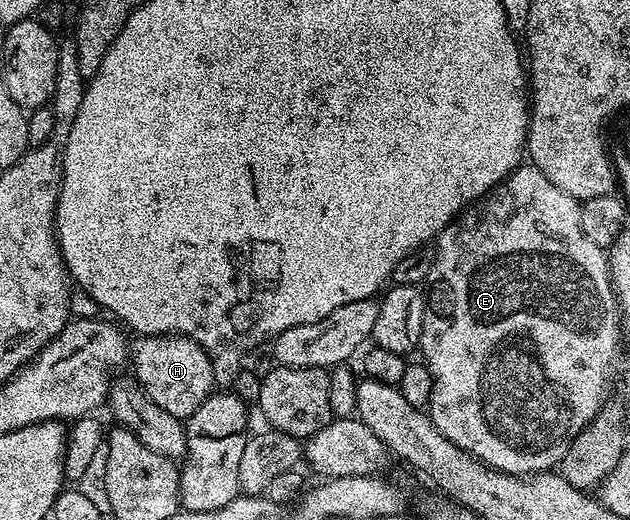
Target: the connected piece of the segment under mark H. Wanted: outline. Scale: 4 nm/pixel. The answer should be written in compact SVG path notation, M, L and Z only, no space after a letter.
M145 335L134 341L133 375L138 385L165 412L182 421L190 419L192 413L212 394L216 386L214 383L217 383L209 352L188 335Z

